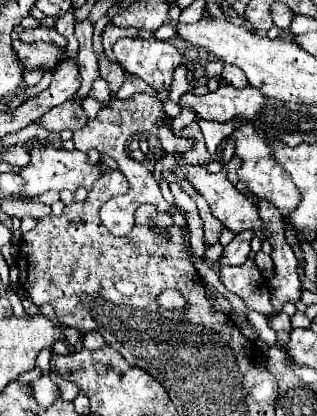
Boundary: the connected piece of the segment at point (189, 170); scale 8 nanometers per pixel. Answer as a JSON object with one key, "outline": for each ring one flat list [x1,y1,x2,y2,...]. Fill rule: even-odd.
{"outline":[[180,163,178,165,184,175,186,175,186,181,206,199,206,203,210,205,212,213,216,219,220,219,224,223,224,227,228,227,232,233,240,233,240,231,246,231,246,229,260,229,260,217,258,217,258,211,256,211,256,205,252,201,248,201,242,193,236,191,236,187,228,181,228,173,222,171,222,173,210,173,206,169,206,165,188,165,188,163]]}

